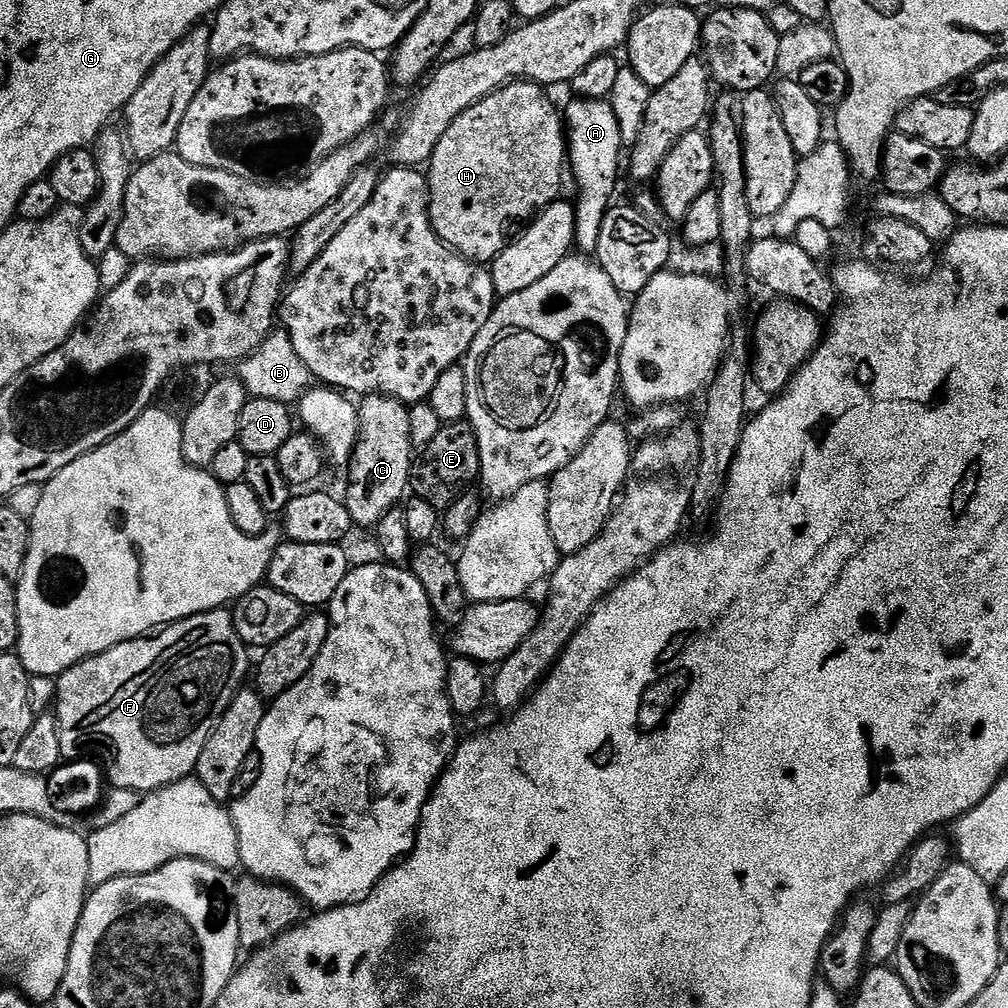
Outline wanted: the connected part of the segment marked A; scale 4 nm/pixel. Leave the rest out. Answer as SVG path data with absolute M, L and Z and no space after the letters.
M572 98L568 109L563 109L562 119L566 125L566 160L570 165L570 176L576 179L576 243L581 253L595 253L598 246L598 234L602 230L602 222L606 218L612 195L616 192L616 179L620 176L620 131L619 122L615 117L612 105L608 100L586 100Z

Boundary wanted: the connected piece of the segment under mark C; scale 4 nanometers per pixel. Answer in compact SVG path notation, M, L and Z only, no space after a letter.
M366 396L359 401L360 439L356 442L356 449L352 451L352 459L346 465L348 493L343 493L342 496L357 529L375 529L389 510L405 499L404 491L409 491L414 449L410 438L408 410L409 405L392 396Z

